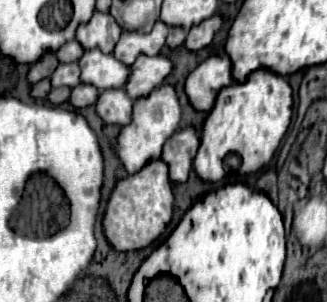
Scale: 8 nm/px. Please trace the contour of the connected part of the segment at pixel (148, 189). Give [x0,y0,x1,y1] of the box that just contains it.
[104,160,174,250]

